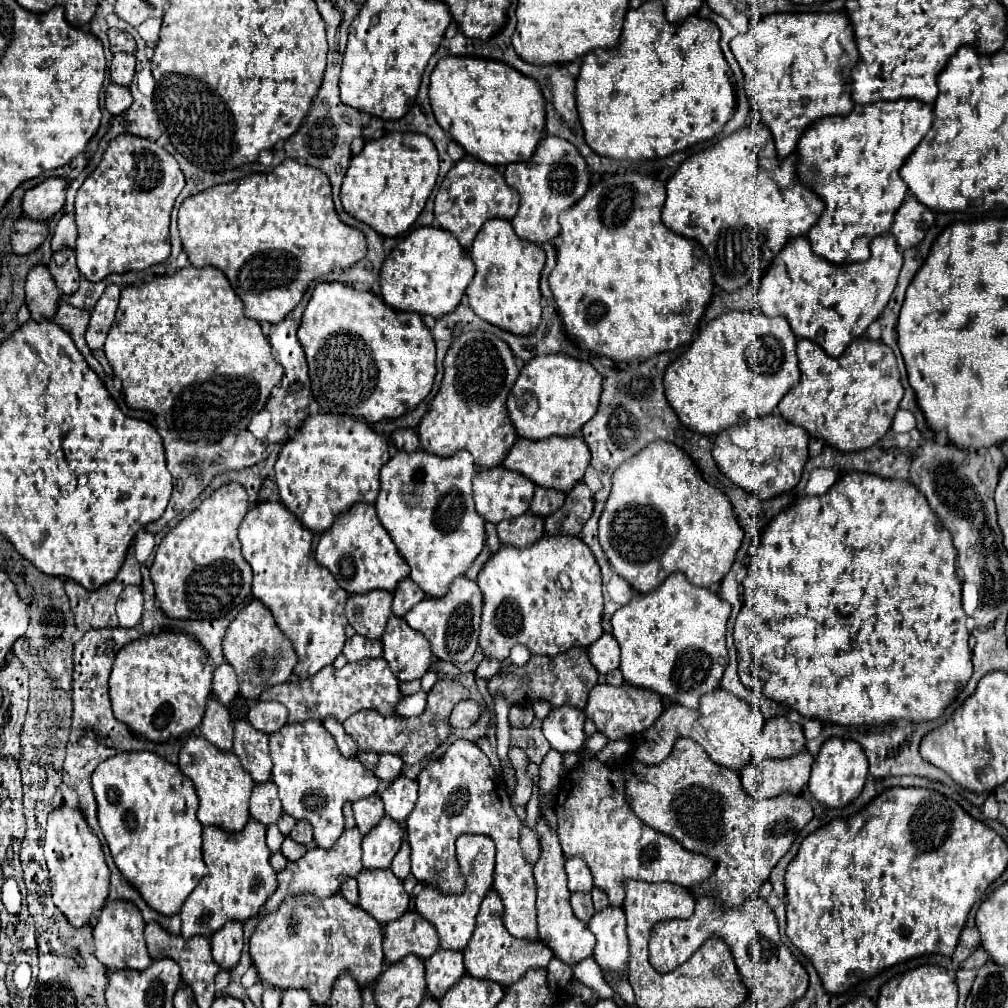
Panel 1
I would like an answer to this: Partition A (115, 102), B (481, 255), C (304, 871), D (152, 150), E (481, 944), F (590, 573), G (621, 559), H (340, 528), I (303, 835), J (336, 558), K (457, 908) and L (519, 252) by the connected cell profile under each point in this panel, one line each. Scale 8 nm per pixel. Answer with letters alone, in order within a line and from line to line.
A
B L
C
D
E
F
G
H J
I
K

